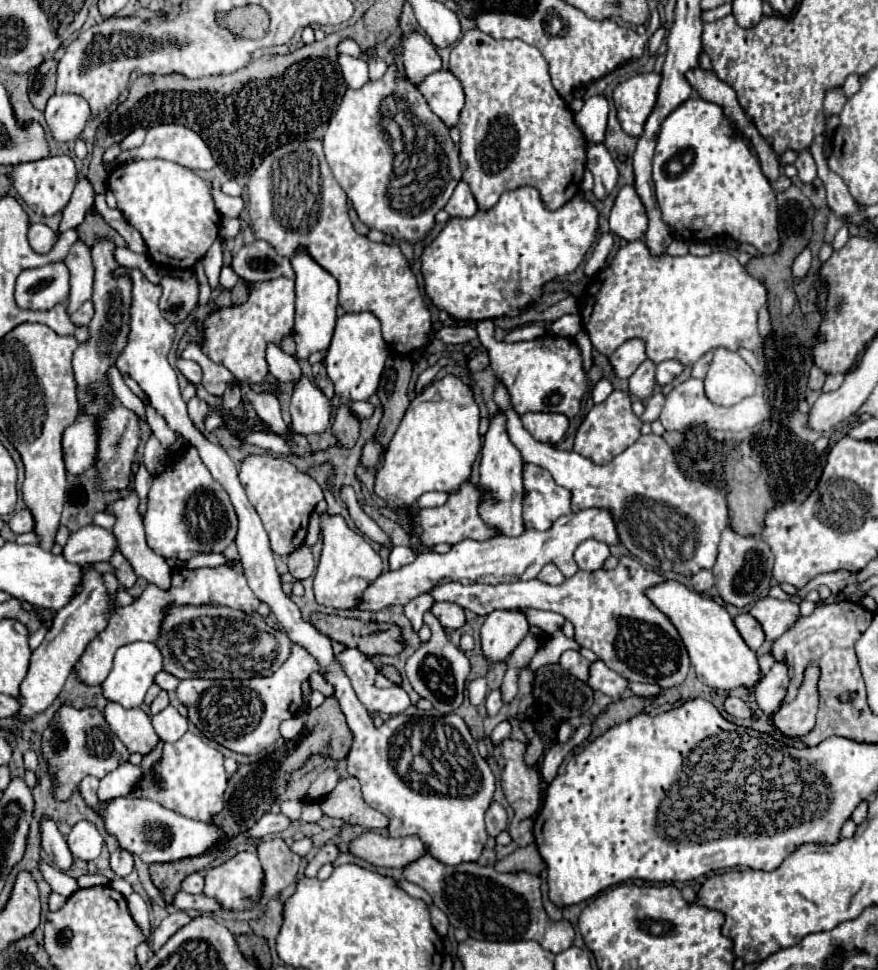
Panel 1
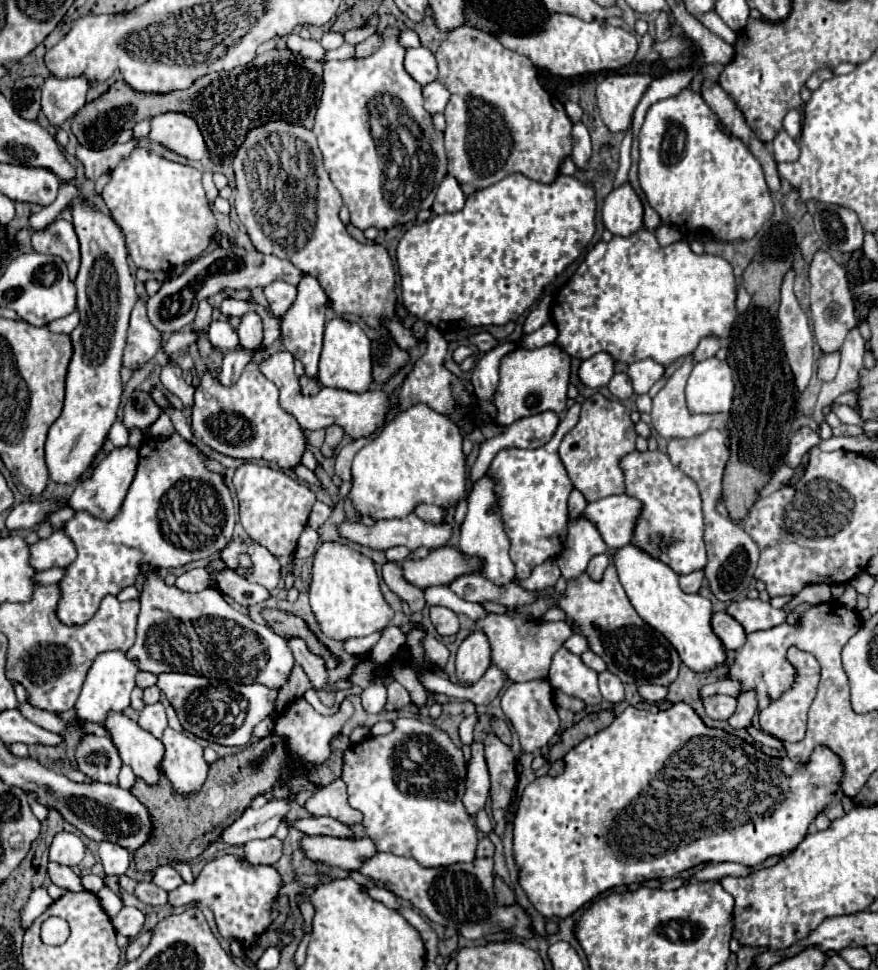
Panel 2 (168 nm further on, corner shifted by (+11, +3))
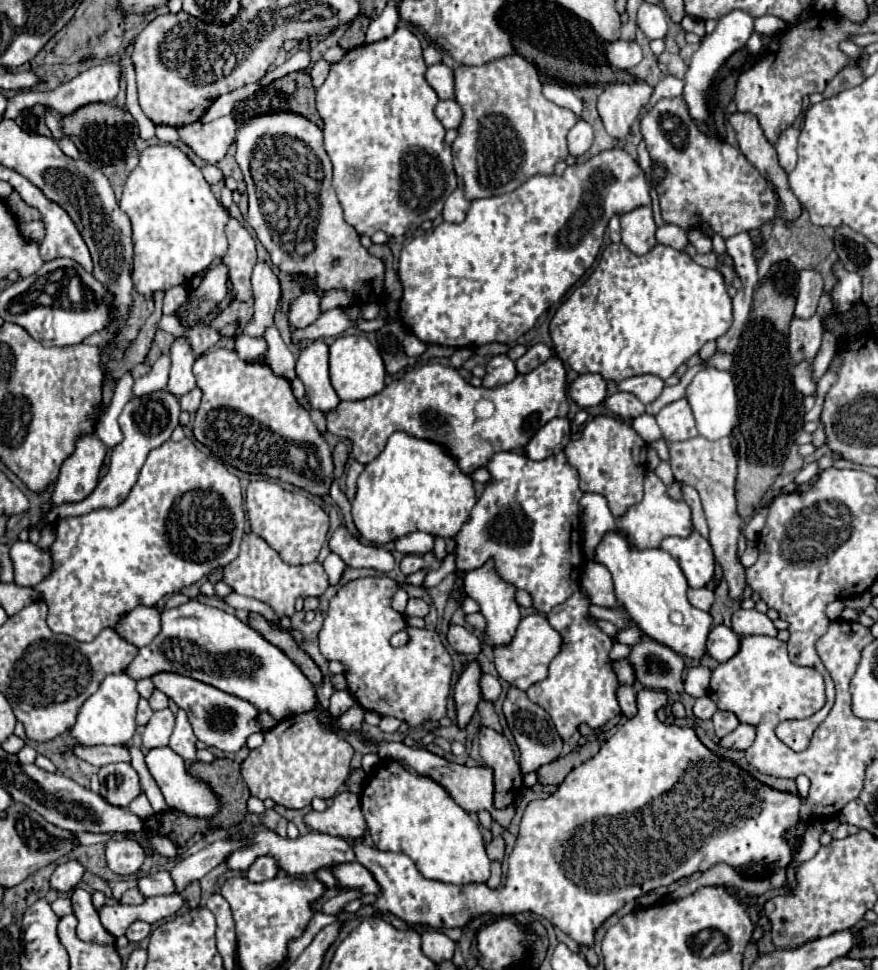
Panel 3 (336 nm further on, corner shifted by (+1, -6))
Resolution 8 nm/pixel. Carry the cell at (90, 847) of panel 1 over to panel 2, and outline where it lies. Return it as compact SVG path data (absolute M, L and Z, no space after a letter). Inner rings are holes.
M61 831L53 837L49 861L57 861L61 865L73 867L79 865L85 855L85 843L71 831Z

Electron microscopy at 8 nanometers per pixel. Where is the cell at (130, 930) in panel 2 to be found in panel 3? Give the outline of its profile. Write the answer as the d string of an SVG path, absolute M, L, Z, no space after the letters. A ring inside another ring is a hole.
M133 922L129 928L127 928L127 938L129 942L141 942L143 938L147 938L151 932L151 926L147 922Z

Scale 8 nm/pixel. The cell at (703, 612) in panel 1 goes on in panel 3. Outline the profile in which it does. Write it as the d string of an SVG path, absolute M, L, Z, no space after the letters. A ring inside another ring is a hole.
M613 530L613 532L607 532L599 546L595 548L595 554L593 554L593 562L597 564L603 564L609 572L611 572L611 578L613 578L613 588L615 588L615 598L617 598L617 604L621 604L629 618L653 640L669 646L671 650L675 650L677 654L683 654L683 656L689 656L693 660L701 660L705 656L705 644L707 644L707 634L711 630L711 616L709 612L703 612L703 610L697 610L689 604L687 600L687 578L685 574L681 572L679 564L673 560L671 554L667 554L665 550L657 548L657 550L639 550L639 548L633 548L627 540L625 534Z

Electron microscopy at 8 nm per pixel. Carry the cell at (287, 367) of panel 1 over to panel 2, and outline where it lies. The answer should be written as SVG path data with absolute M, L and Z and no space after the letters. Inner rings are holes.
M245 313L241 317L237 335L239 335L239 345L243 349L251 349L257 353L265 351L263 349L263 321L257 313Z

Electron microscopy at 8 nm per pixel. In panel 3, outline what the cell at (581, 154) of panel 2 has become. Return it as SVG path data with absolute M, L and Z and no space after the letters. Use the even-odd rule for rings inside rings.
M579 120L567 134L567 142L569 142L569 152L573 156L581 156L591 148L593 142L593 128L585 122Z

